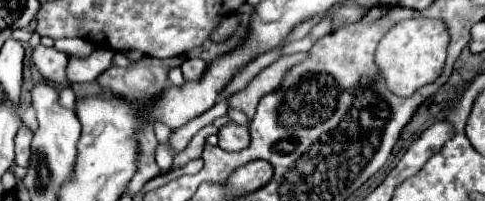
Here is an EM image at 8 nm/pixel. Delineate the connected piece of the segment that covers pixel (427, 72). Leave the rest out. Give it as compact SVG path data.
M425 17L405 19L391 27L391 31L387 31L387 35L380 40L375 63L387 87L391 87L395 95L411 97L419 87L433 83L441 75L443 61L447 55L447 43L449 37L443 23Z

